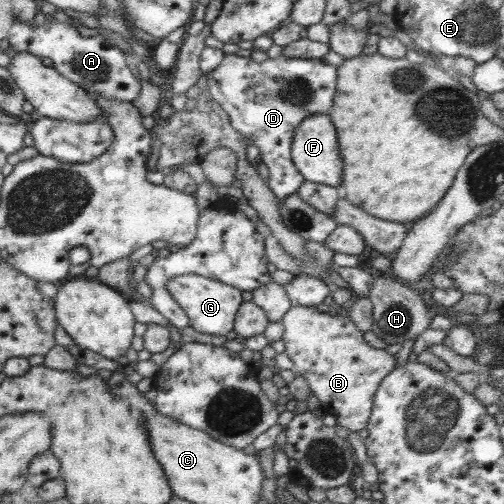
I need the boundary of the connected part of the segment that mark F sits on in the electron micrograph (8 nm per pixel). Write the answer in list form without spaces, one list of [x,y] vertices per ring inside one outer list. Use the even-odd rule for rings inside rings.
[[[313,114],[306,117],[294,133],[291,155],[292,162],[305,180],[325,184],[340,189],[344,164],[336,140],[336,127],[329,115]]]

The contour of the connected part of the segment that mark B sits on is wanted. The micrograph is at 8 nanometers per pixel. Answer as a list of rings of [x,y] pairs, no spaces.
[[[290,306],[280,321],[284,325],[281,340],[284,341],[285,352],[294,363],[291,370],[297,376],[304,376],[311,392],[321,402],[322,412],[336,416],[337,424],[351,433],[359,433],[367,428],[377,388],[381,380],[397,367],[396,355],[391,356],[384,349],[370,347],[364,339],[363,332],[352,319],[334,311],[327,313],[318,311],[316,307]]]

